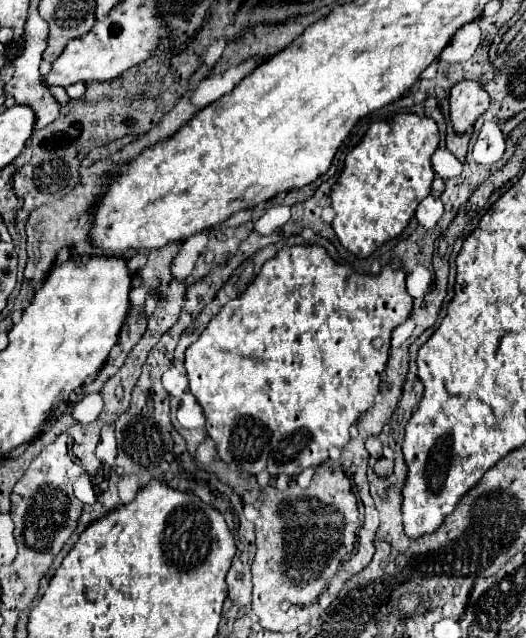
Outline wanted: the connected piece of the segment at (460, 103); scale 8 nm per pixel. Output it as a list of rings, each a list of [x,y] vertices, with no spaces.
[[[461,80],[451,88],[449,94],[451,102],[451,122],[457,134],[469,132],[475,120],[489,108],[489,94],[483,90],[481,82],[475,80]]]

